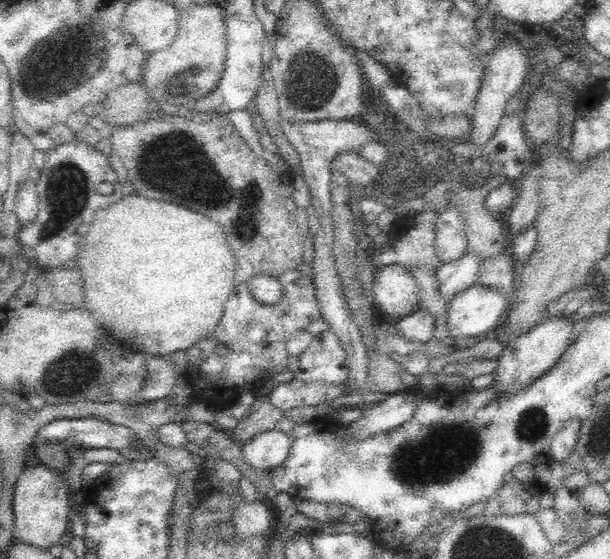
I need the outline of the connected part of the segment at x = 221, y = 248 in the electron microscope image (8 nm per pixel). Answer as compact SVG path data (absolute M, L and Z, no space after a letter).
M137 194L123 196L113 206L107 206L107 208L99 210L97 218L91 224L91 230L88 230L85 235L84 243L79 248L74 262L75 266L81 271L83 280L85 280L85 288L83 288L85 308L91 308L91 310L101 314L103 328L107 328L107 332L113 336L113 340L121 342L121 346L143 346L143 348L131 348L130 350L142 351L143 354L151 352L153 356L169 357L180 350L187 351L191 346L211 335L223 317L225 303L230 298L230 292L233 292L236 283L233 282L235 280L233 272L236 272L235 256L233 256L233 250L227 246L225 230L217 222L213 222L205 214L199 214L195 210L187 210L185 206L177 206L173 202L149 200L149 198L143 198L143 196L137 196Z

